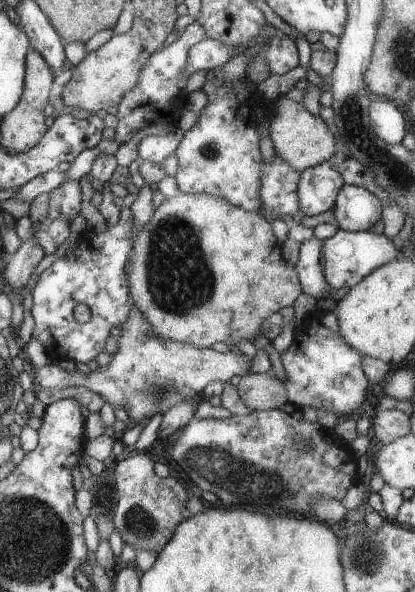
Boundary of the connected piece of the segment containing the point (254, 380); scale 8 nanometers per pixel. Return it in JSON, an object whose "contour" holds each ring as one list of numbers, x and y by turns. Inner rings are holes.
{"contour":[[269,371,242,375,236,389,238,397,250,410,274,410,288,401,286,384]]}

